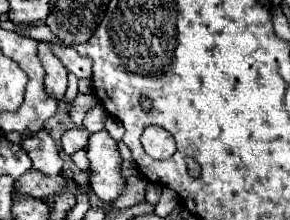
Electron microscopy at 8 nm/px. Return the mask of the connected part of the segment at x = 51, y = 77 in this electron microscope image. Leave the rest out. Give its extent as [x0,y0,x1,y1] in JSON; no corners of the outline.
[38,41,68,101]

